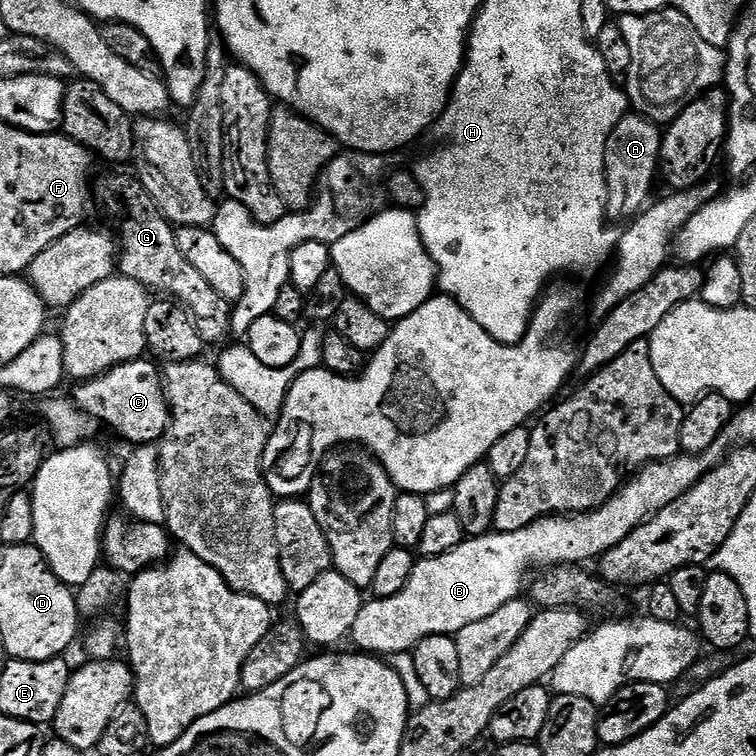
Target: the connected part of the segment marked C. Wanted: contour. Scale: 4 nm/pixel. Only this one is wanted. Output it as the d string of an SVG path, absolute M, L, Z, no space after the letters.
M148 358L131 360L122 366L114 366L106 374L102 374L93 380L85 380L75 385L74 399L84 412L90 413L104 427L113 428L124 440L129 440L129 445L139 446L142 444L155 445L168 431L170 423L170 409L168 397L164 394L164 381L161 369L151 364Z

